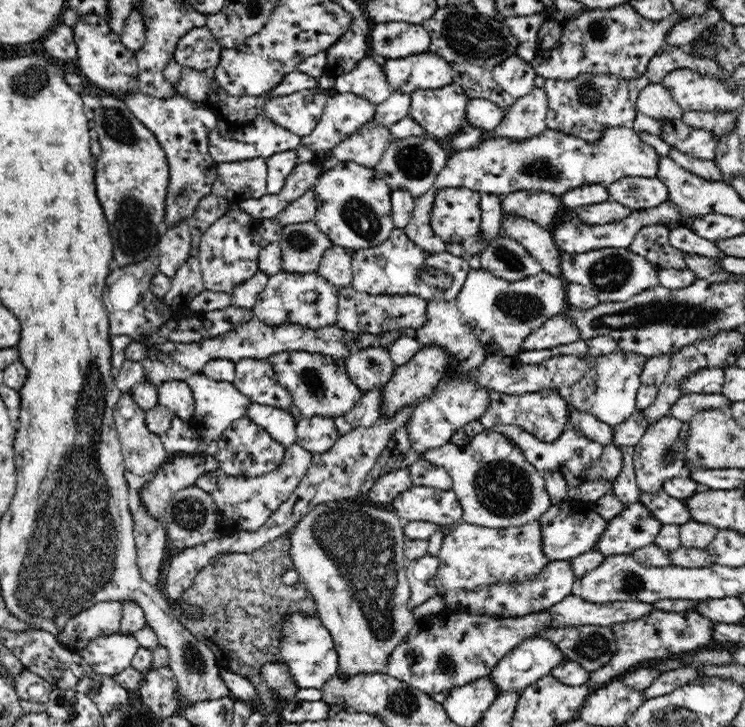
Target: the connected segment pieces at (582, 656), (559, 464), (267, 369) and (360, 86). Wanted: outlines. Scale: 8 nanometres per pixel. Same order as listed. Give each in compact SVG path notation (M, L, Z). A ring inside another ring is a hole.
M583 625L552 629L541 636L562 652L565 661L576 662L588 673L606 666L618 652L611 627Z
M497 425L494 430L498 431L511 440L523 452L524 458L536 467L536 470L545 472L554 472L559 470L561 476L564 477L569 488L580 486L581 483L586 481L586 470L590 468L592 462L596 462L602 454L603 444L590 440L587 436L582 436L578 431L574 431L571 427L567 427L556 440L551 443L545 443L538 440L535 436L522 430L514 425Z
M267 358L236 361L232 383L251 403L283 409L293 405L291 394L279 383L276 371Z
M369 55L363 57L350 72L337 76L333 88L337 93L351 92L377 105L391 95L392 90L386 80L383 66Z

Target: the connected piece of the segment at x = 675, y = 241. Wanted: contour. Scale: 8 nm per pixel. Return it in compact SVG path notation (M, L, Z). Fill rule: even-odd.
M685 223L672 227L669 234L669 241L674 248L682 252L699 254L700 256L706 256L711 259L725 255L725 252L722 252L719 246L716 246L715 241L702 238Z

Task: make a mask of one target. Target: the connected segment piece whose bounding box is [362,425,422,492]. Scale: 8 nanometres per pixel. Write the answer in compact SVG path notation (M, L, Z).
M408 426L394 430L388 444L382 449L382 452L376 459L376 464L366 476L362 484L362 492L370 490L370 486L374 484L379 476L412 466L414 462L418 462L422 458L422 454L414 450L412 443L409 441Z

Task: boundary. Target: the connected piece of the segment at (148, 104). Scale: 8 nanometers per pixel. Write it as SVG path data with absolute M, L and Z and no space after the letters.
M132 91L122 98L132 114L156 137L158 145L166 153L166 161L170 170L170 182L164 204L163 229L172 228L177 222L188 222L194 216L201 199L210 195L212 186L218 176L218 163L208 153L210 145L209 129L216 126L220 116L205 106L197 106L192 101L180 94L169 99L154 98L153 96Z

